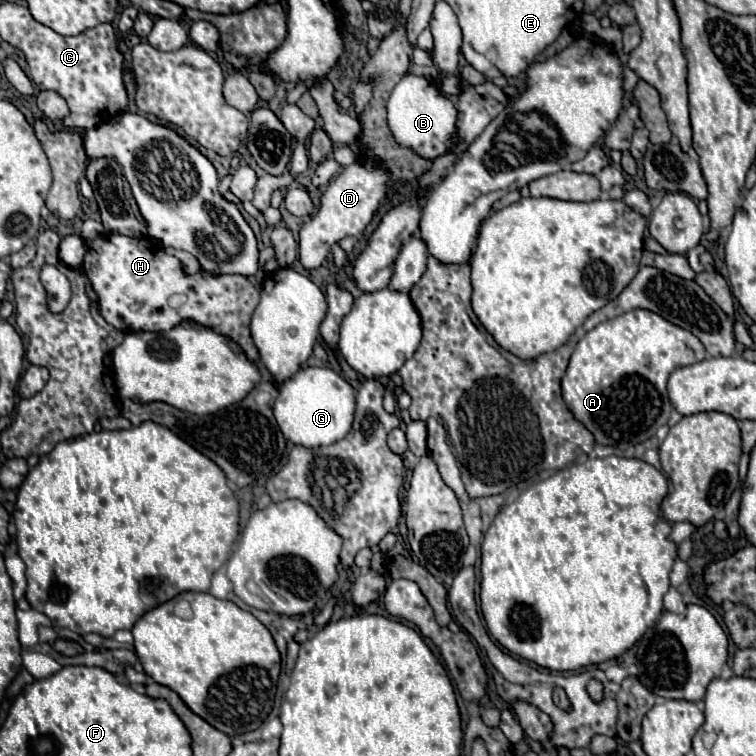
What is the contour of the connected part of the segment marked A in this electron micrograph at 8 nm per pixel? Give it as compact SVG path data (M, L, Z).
M634 309L616 319L596 325L578 341L570 357L568 369L562 377L562 397L576 421L580 421L594 435L596 445L608 445L626 451L628 447L634 447L654 437L656 431L668 423L672 413L672 403L666 391L670 373L678 367L694 365L704 357L704 345L690 331L668 323L652 311Z

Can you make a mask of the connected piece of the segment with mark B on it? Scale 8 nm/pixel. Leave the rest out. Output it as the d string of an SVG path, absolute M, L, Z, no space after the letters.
M404 75L388 99L388 127L400 145L414 149L424 159L434 159L454 145L456 107L442 95L442 91L424 77Z

